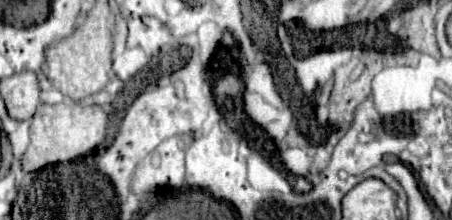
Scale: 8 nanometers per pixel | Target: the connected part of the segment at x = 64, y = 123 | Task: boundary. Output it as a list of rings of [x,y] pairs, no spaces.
[[[44,103],[36,109],[32,117],[32,127],[30,127],[32,141],[22,157],[22,169],[30,173],[52,163],[64,163],[88,155],[90,151],[94,151],[98,145],[104,143],[106,133],[108,133],[108,113],[100,105],[80,107],[70,103],[58,103],[58,105]]]

